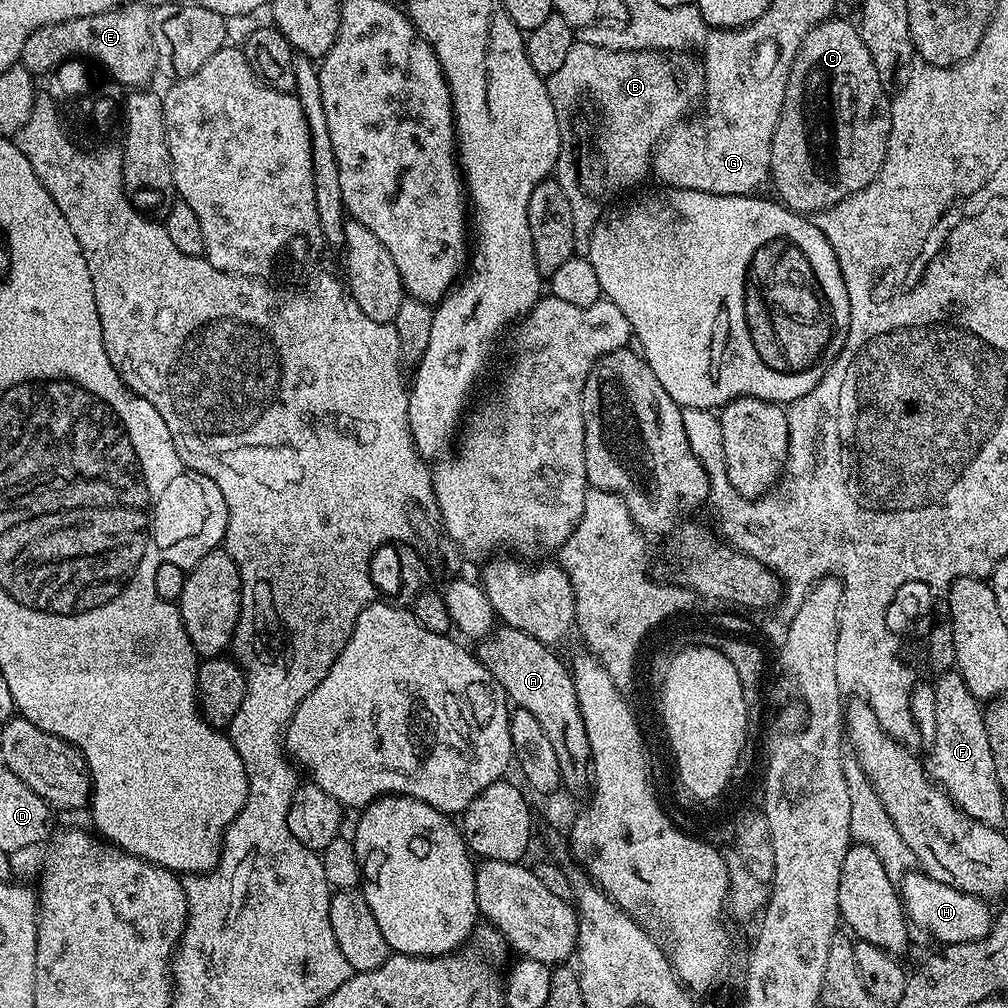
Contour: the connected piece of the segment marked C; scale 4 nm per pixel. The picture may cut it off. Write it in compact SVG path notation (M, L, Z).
M829 18L823 20L822 23L818 26L814 26L810 30L810 34L806 34L806 38L802 42L802 46L794 58L792 69L788 75L786 98L782 102L782 110L778 118L778 126L774 130L772 149L770 150L770 166L772 167L770 173L771 187L776 187L777 194L775 193L775 195L778 197L779 203L783 204L785 208L789 208L790 211L801 214L824 212L830 206L842 202L850 194L854 194L858 190L870 186L870 182L874 182L874 178L878 174L878 170L886 158L886 150L890 142L892 102L890 99L890 92L884 89L884 84L886 84L885 77L878 74L878 66L874 66L874 58L870 58L870 50L866 46L866 42L862 42L859 27L857 27L853 21L851 24L848 20L836 19L837 18Z

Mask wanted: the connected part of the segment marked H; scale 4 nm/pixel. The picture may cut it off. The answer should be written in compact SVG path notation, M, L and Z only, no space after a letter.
M919 870L907 872L899 881L898 891L900 899L904 901L904 911L907 919L915 927L917 924L922 931L929 932L934 939L941 940L939 942L941 945L968 943L971 940L982 939L992 928L993 913L991 911L988 913L989 905L981 897L971 896L962 890L954 890L950 886L946 886L942 882L930 878L925 872Z

